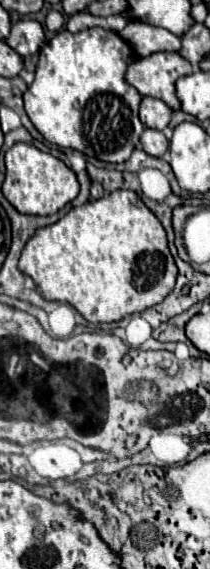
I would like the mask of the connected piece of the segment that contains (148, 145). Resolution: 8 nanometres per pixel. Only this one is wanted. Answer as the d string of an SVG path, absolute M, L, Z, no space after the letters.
M145 128L141 134L141 144L143 150L151 156L163 156L169 150L169 140L165 138L165 134L161 130L153 130L153 128Z

